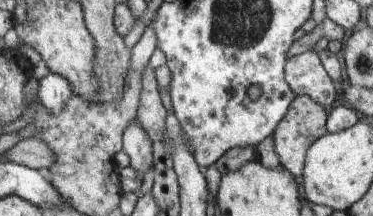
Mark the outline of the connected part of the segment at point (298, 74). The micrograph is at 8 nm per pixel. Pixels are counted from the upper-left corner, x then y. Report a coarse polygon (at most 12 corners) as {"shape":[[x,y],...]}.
{"shape":[[308,50],[284,65],[296,96],[328,107],[338,91],[318,54]]}

